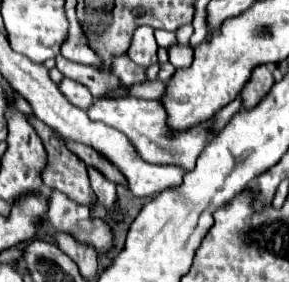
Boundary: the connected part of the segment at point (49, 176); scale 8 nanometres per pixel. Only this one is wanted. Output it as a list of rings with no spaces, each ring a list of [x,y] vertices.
[[[35,117],[29,119],[35,123],[35,129],[39,129],[39,137],[43,139],[47,151],[47,165],[41,171],[43,191],[46,193],[57,189],[81,205],[95,201],[85,163],[65,147],[65,143],[55,135],[55,131],[51,131],[51,127],[39,123]]]

